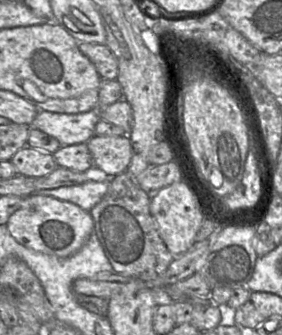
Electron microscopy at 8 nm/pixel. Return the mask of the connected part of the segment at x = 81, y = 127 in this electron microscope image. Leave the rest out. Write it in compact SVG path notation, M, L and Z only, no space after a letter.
M93 109L83 113L65 114L39 110L30 125L56 138L61 146L87 143L95 135L100 113Z

